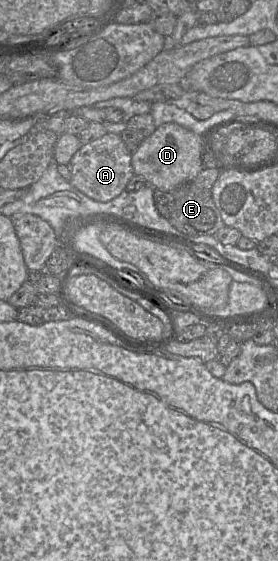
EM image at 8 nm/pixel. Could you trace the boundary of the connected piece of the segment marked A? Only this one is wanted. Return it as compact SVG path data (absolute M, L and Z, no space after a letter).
M106 133L104 136L82 145L70 160L70 184L89 198L107 202L119 196L135 175L132 166L132 152L128 150L121 136Z

